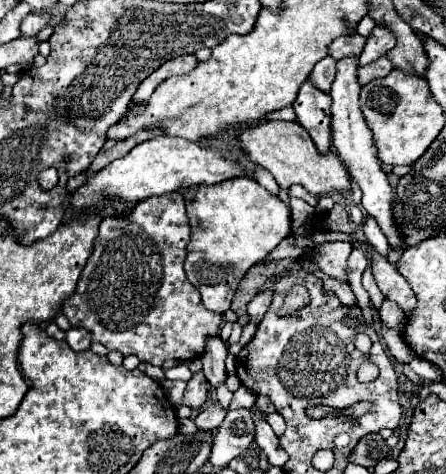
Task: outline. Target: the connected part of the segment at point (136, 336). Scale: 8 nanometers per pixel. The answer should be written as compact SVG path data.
M182 193L148 197L148 201L136 203L128 217L104 217L92 257L80 275L76 293L62 309L72 327L88 329L92 341L102 343L108 351L120 351L124 357L136 355L140 361L156 367L162 367L166 359L184 363L198 359L204 353L206 335L216 335L222 325L222 315L212 313L202 305L198 289L186 279L182 269L186 245L190 241L190 225L182 199Z

